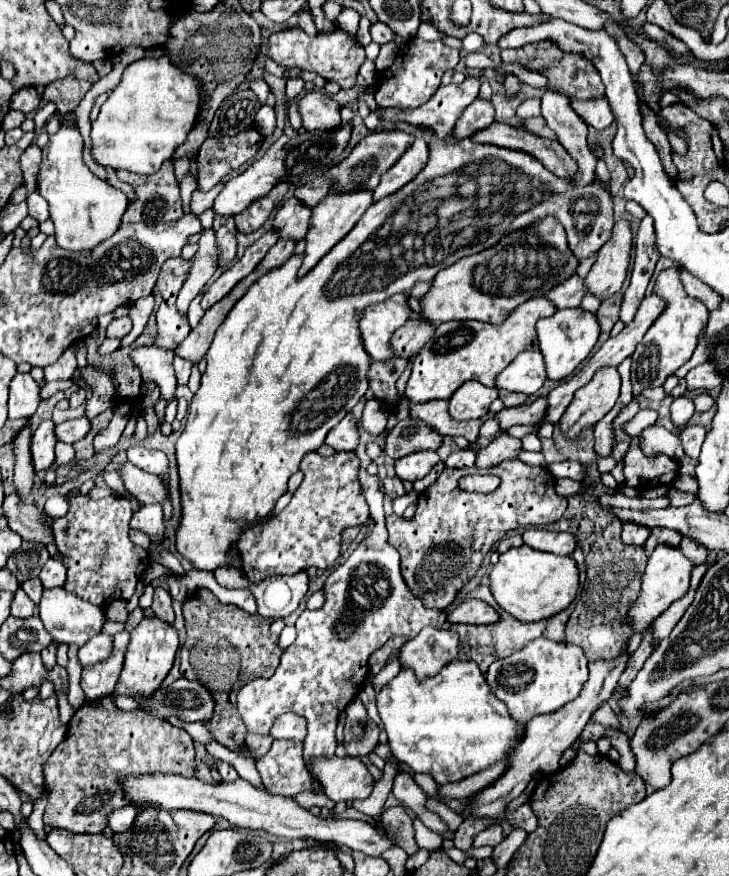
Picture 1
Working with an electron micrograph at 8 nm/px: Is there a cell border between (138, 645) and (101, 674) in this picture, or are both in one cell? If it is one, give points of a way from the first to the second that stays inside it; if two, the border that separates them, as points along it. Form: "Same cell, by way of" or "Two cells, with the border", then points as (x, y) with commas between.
Two cells, with the border (114, 693), (115, 686), (117, 685), (117, 682), (119, 681), (119, 676), (122, 672), (126, 647), (130, 640), (130, 632)

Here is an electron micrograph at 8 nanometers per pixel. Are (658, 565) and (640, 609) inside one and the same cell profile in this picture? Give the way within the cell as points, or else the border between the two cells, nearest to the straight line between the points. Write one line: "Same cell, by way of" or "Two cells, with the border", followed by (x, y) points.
Same cell, by way of (646, 610)

